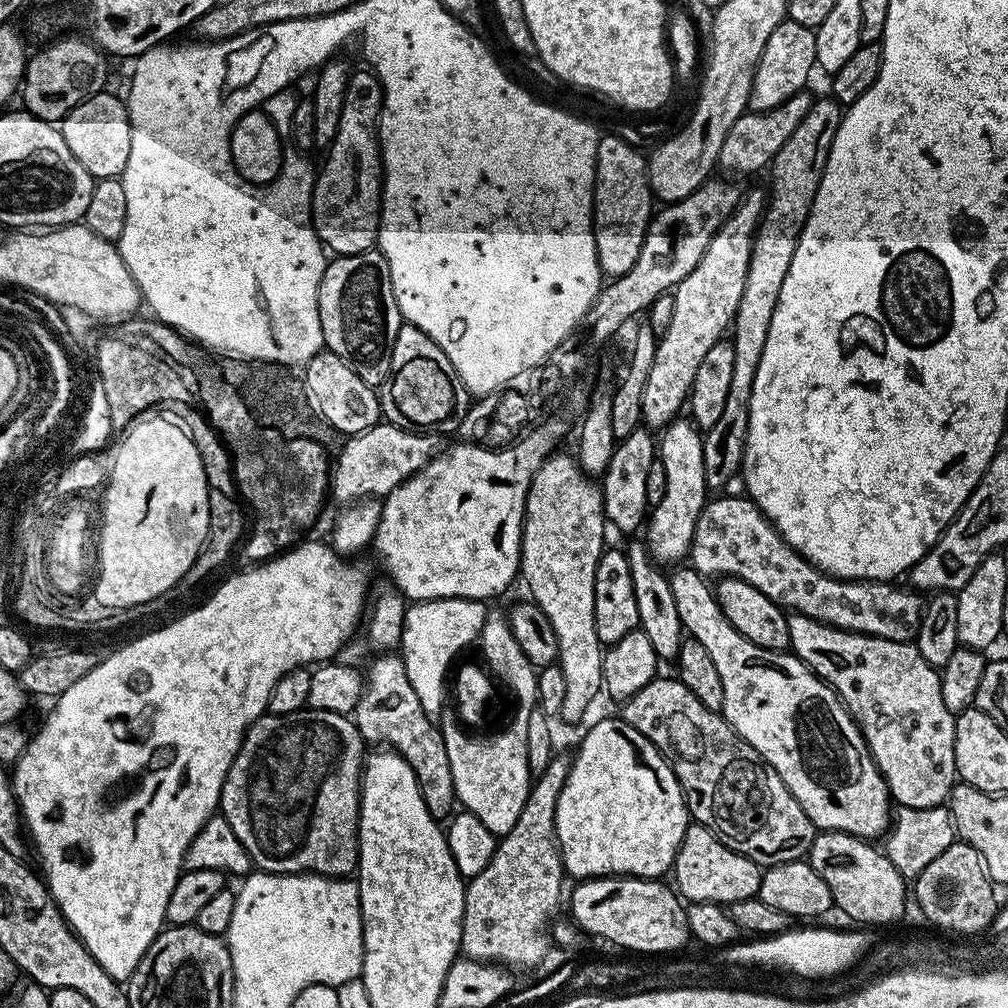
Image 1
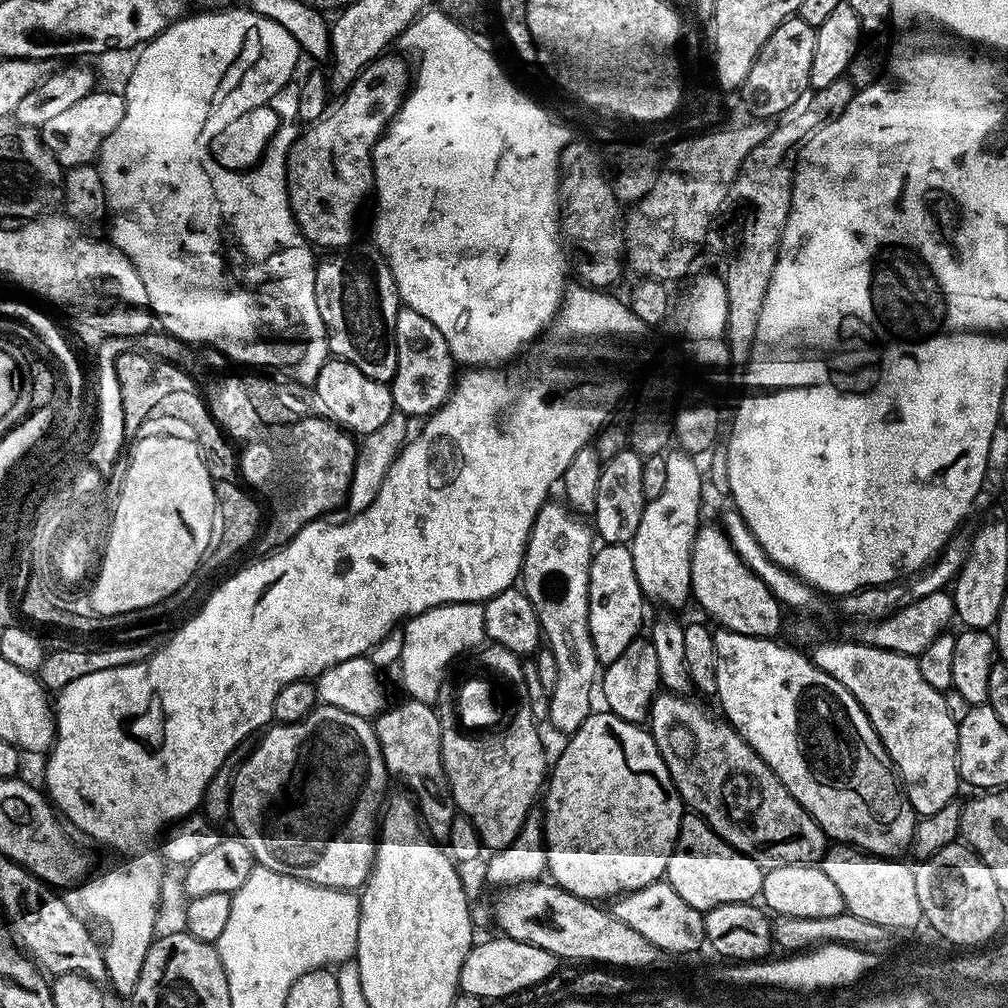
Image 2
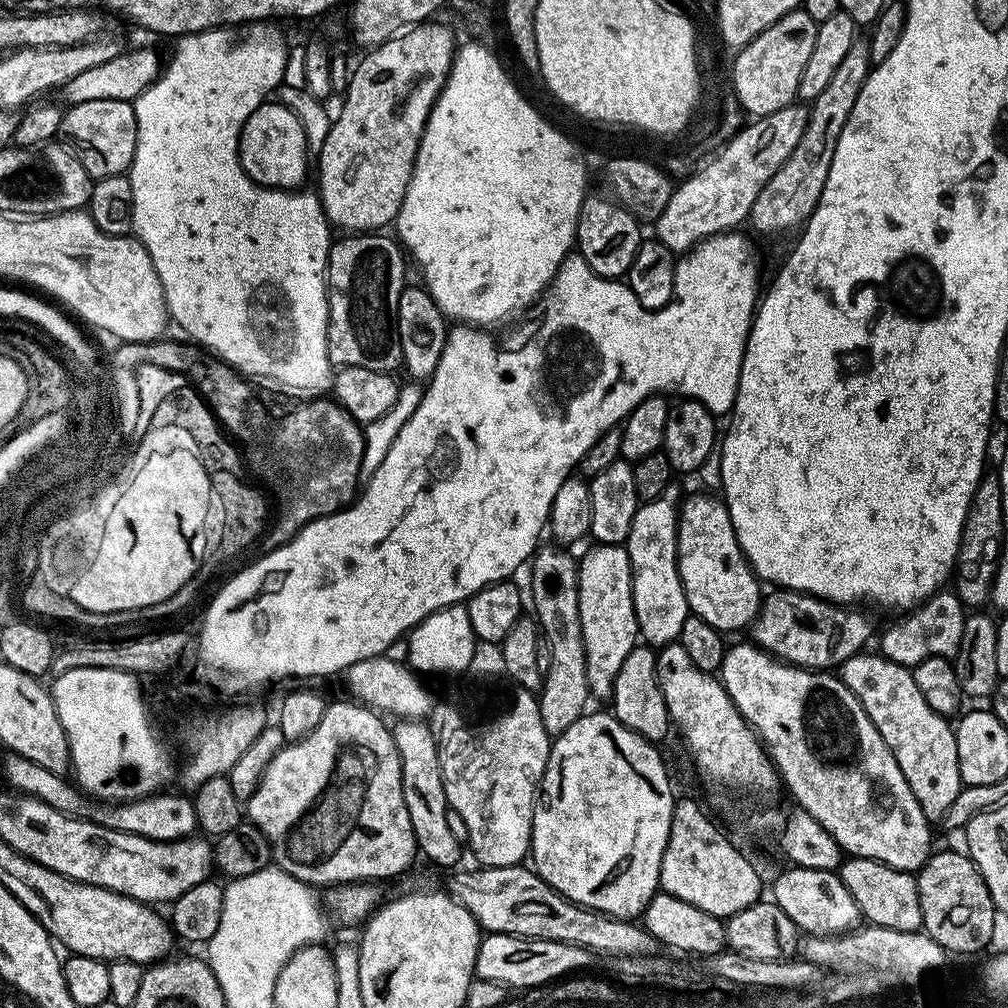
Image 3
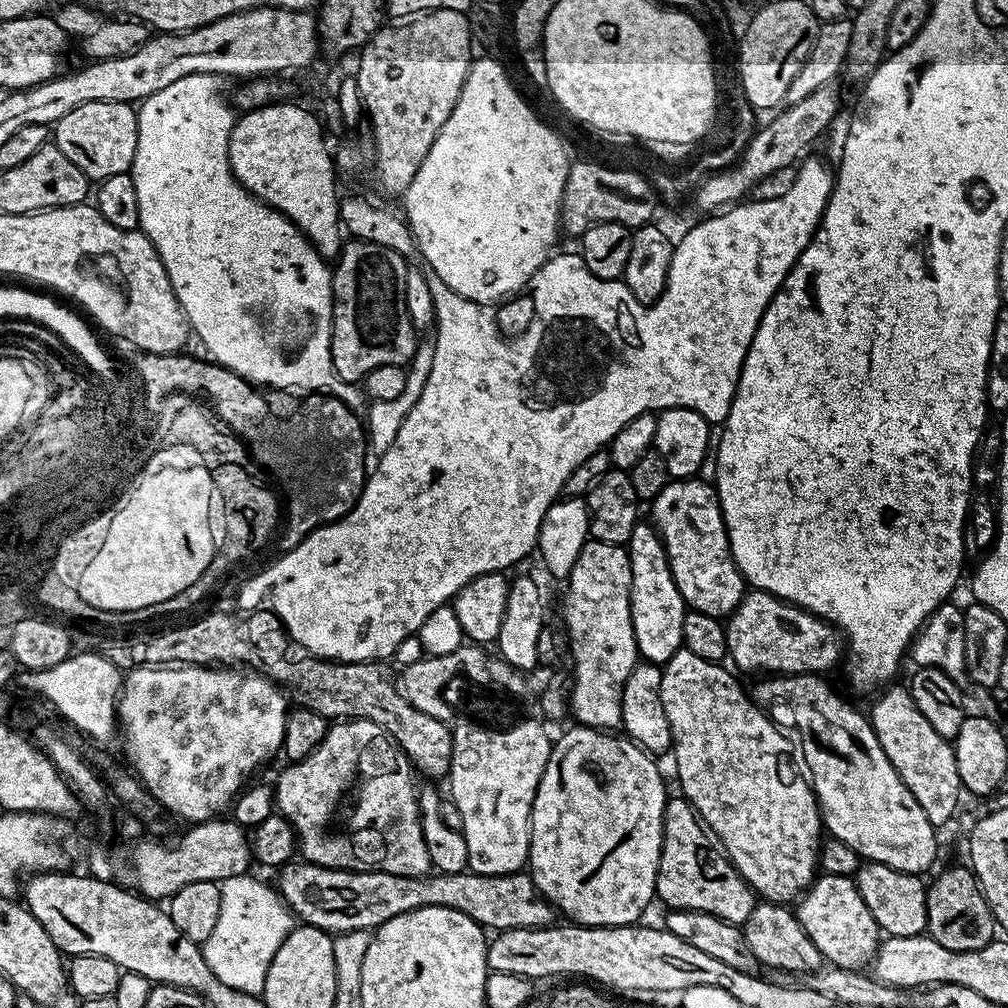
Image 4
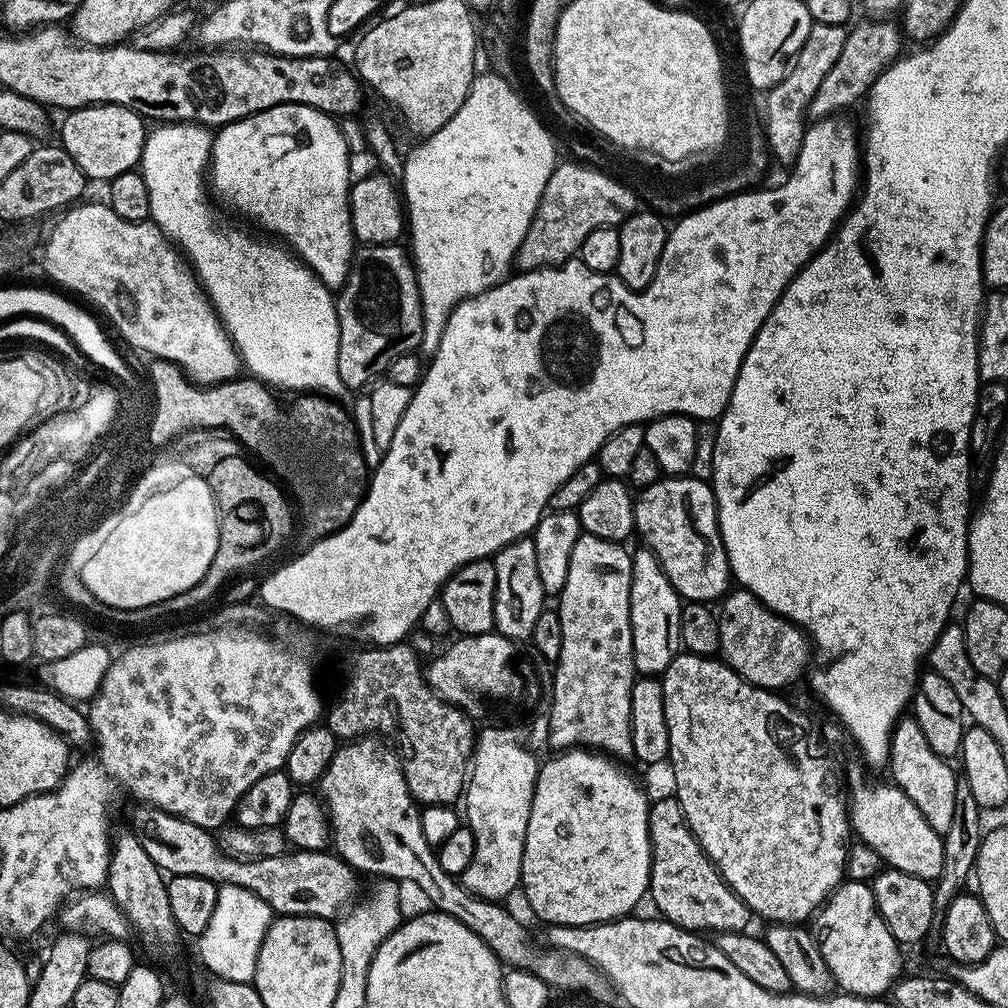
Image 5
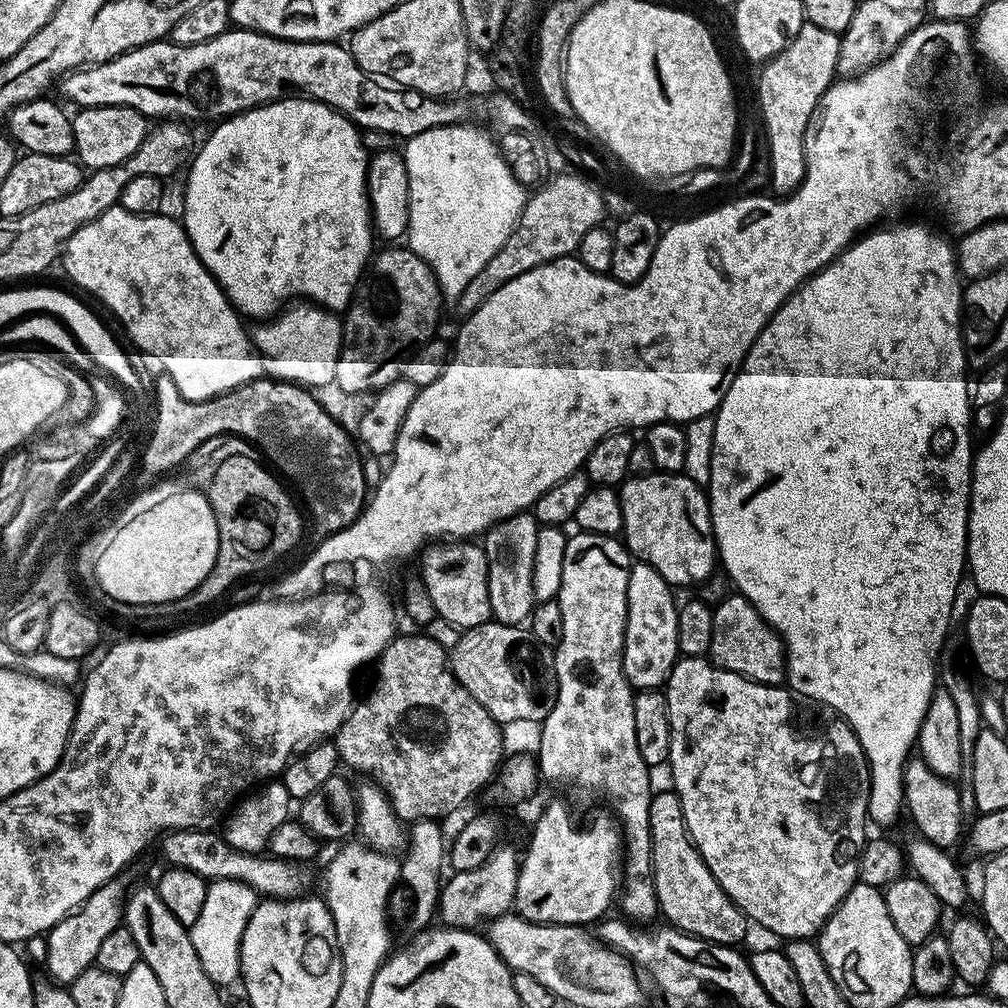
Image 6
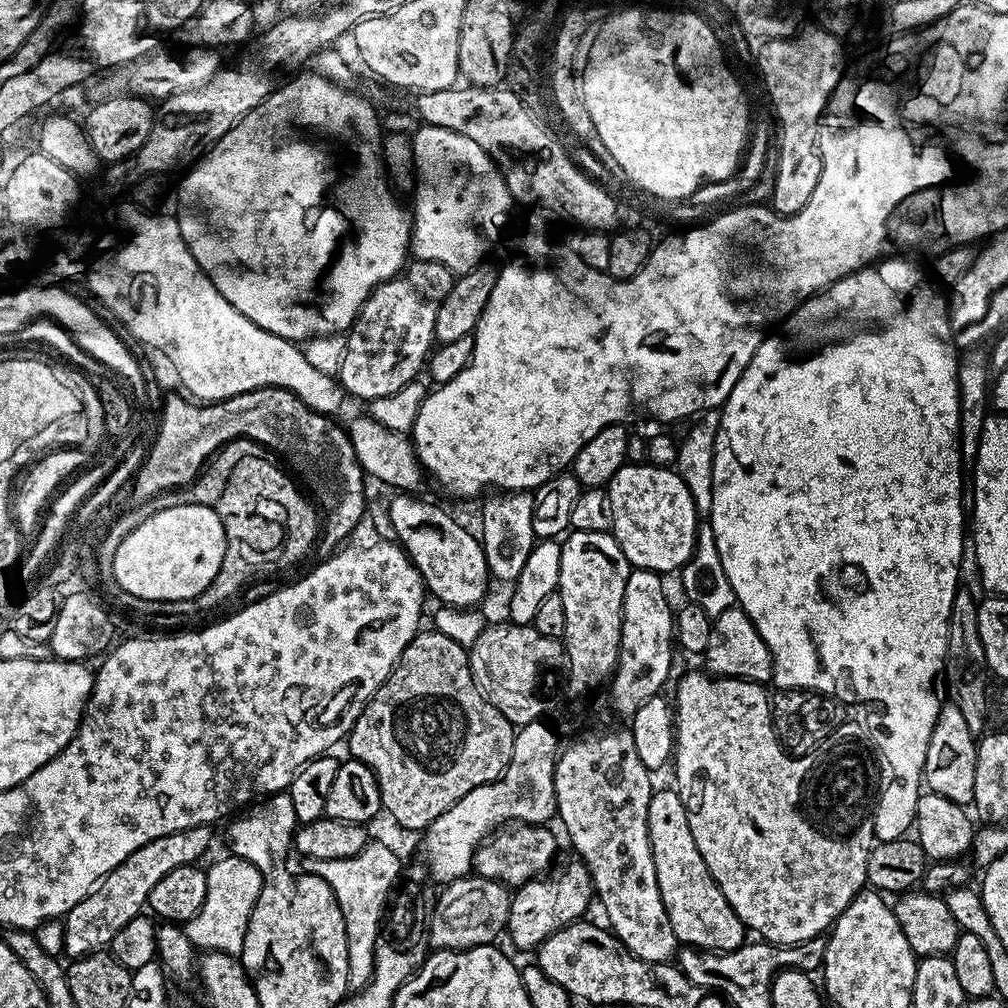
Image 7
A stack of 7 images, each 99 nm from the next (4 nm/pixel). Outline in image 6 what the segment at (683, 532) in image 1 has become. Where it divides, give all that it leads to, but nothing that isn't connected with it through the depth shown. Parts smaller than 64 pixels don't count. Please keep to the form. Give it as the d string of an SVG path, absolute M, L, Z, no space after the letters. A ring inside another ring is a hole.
M633 563L628 569L628 617L624 627L624 673L636 690L656 690L667 681L677 662L678 600L672 597L673 585L668 584L648 564Z

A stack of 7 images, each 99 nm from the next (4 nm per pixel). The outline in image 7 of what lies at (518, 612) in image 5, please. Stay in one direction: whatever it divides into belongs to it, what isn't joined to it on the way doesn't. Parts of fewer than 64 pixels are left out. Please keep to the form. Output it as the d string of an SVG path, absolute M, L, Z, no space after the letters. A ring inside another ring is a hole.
M503 490L492 495L487 497L489 500L480 508L478 539L484 546L484 557L488 563L489 573L495 579L497 576L500 580L515 582L518 574L522 574L522 566L526 566L526 558L530 558L533 544L538 540L534 534L534 496L531 491Z

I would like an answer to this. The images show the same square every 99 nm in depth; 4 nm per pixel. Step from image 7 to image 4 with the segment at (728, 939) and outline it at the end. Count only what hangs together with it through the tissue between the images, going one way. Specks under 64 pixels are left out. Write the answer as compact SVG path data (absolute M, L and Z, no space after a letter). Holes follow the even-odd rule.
M669 795L668 805L664 807L664 841L660 851L660 865L656 875L656 896L662 903L668 904L669 909L681 908L714 914L719 920L743 926L755 910L758 897L752 888L738 874L738 870L724 855L723 848L714 839L711 832L702 823L691 802L684 799L683 795Z

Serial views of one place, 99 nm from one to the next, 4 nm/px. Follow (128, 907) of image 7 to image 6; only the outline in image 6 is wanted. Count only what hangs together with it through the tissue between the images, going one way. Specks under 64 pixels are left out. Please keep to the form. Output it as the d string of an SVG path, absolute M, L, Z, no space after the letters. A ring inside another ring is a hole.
M117 878L106 882L80 908L76 908L62 922L58 922L47 932L48 949L46 950L47 975L51 976L58 984L70 986L82 974L82 970L93 967L96 963L98 949L103 940L110 934L110 930L121 927L124 918L124 902L126 887L123 879Z

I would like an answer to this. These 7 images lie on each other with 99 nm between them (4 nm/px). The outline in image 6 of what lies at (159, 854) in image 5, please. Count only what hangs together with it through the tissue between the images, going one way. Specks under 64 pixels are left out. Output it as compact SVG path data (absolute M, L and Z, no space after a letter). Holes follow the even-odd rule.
M183 828L181 832L169 832L159 841L160 852L173 868L185 868L198 874L203 880L237 880L256 891L257 897L293 900L295 896L307 896L313 891L312 876L303 863L294 860L278 860L271 854L257 854L236 850L224 841L216 830Z

